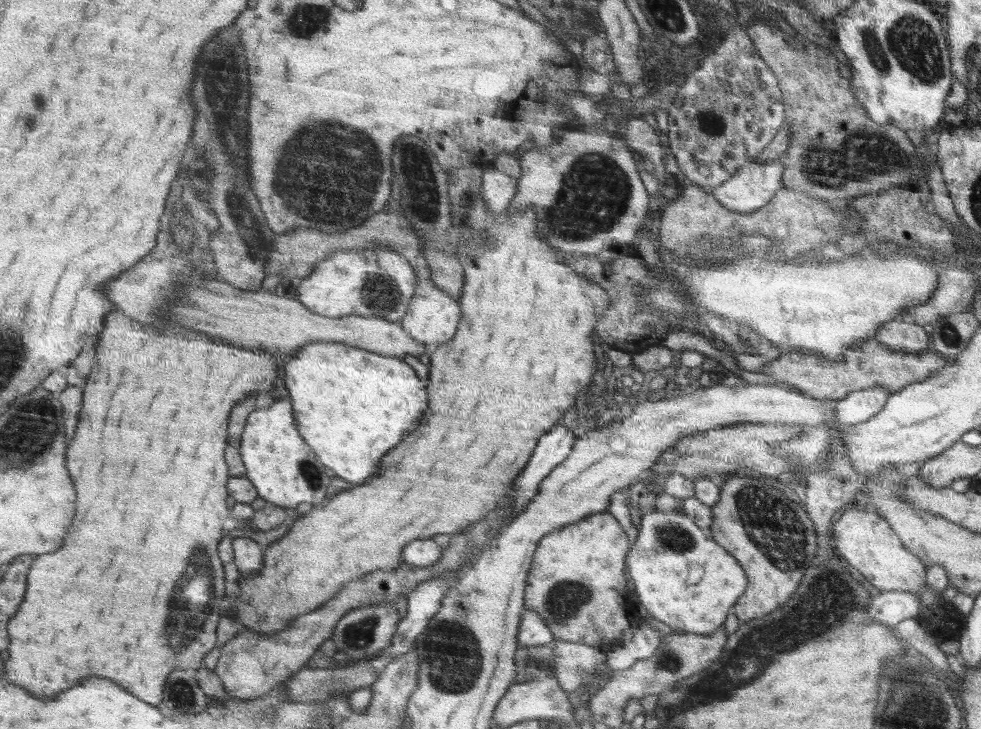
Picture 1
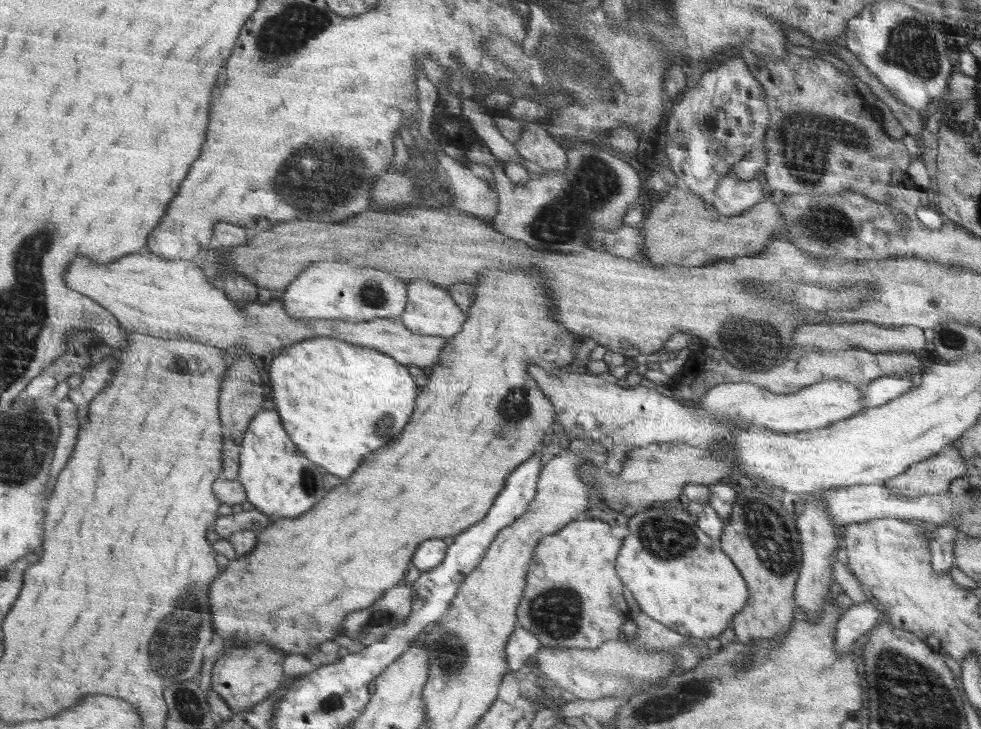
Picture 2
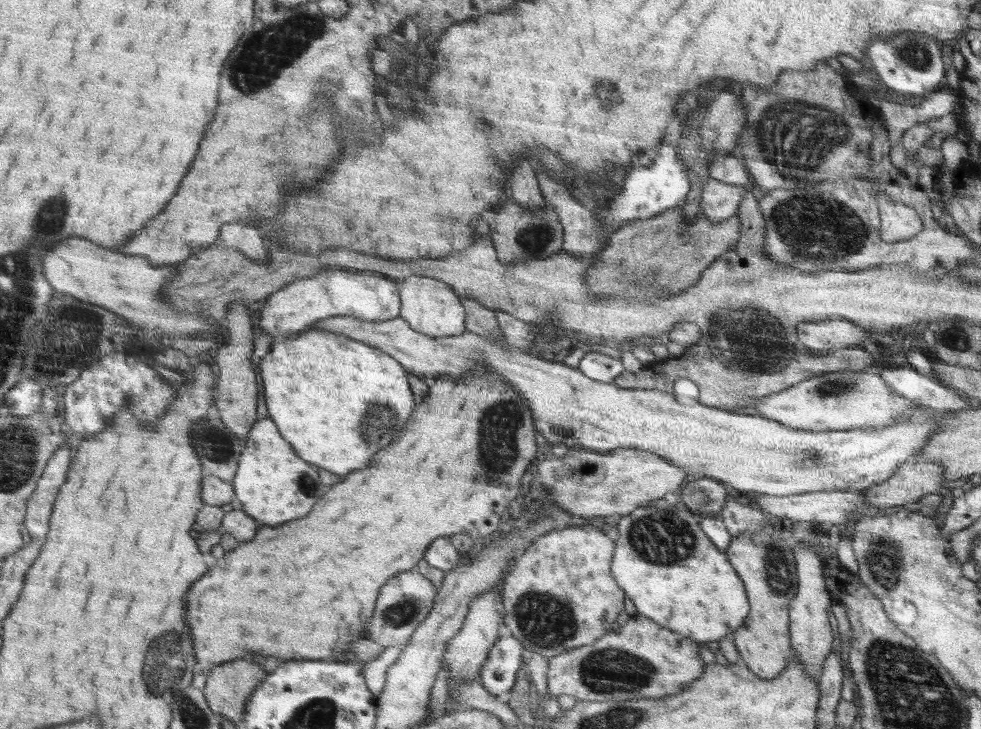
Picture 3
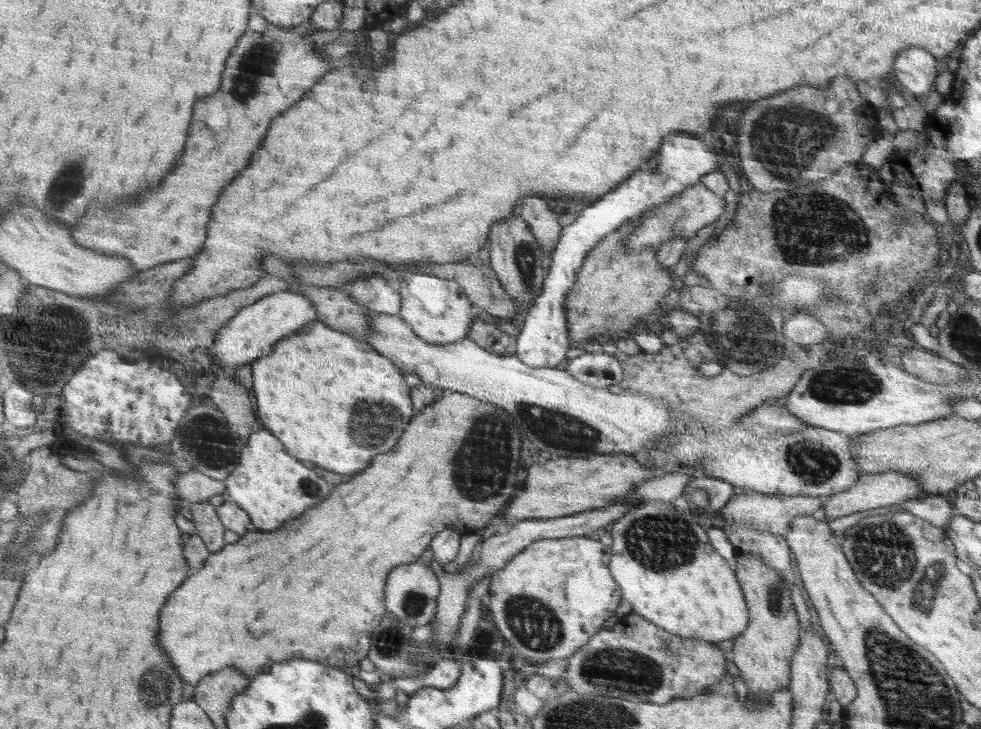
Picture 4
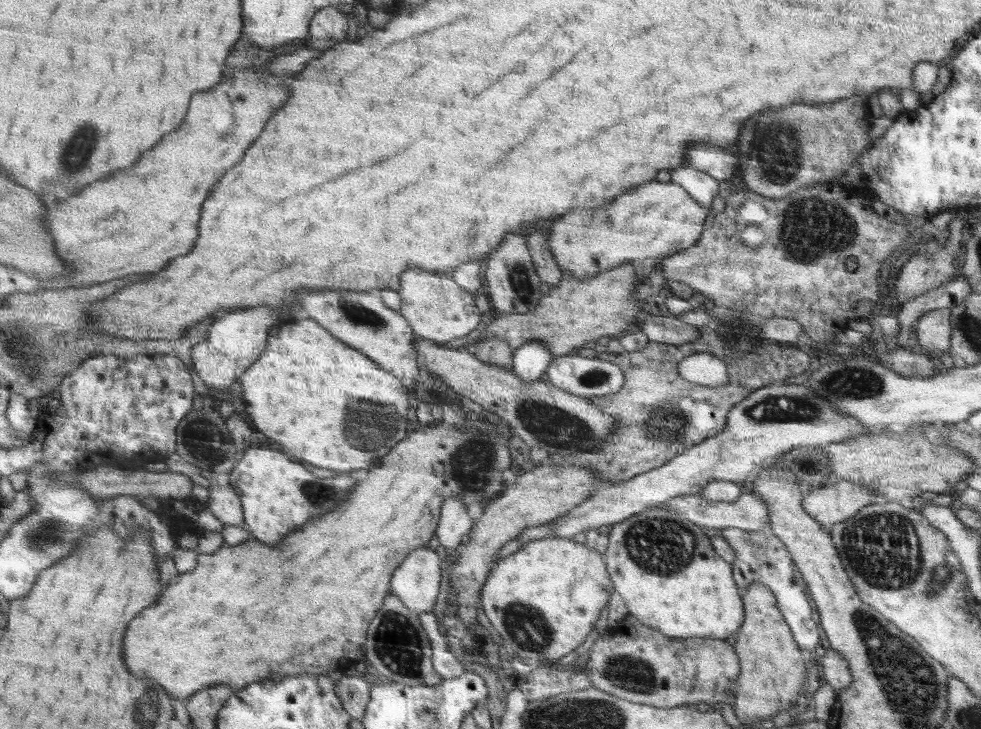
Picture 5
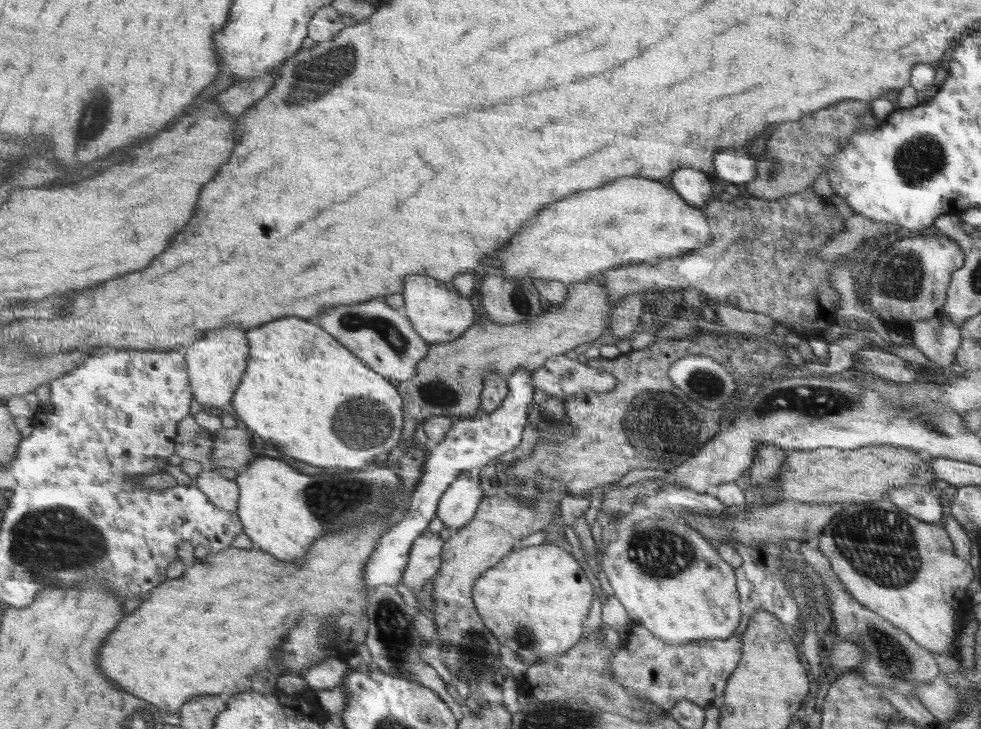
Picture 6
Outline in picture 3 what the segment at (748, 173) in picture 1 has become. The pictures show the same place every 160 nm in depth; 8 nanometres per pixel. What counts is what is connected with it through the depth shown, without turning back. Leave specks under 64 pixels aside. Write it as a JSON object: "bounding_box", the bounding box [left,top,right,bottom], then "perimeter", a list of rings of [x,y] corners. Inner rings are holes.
{"bounding_box":[699,180,749,222],"perimeter":[[[710,180],[705,188],[699,214],[708,216],[711,222],[721,222],[737,214],[745,202],[749,190],[744,186]]]}

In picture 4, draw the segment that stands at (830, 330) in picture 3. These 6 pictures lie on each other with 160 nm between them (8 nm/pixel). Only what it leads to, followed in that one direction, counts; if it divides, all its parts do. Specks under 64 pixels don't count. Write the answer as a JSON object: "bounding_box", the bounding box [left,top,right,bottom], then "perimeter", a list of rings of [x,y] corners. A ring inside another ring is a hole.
{"bounding_box":[783,312,830,345],"perimeter":[[[796,312],[783,322],[783,335],[796,344],[820,345],[830,342],[827,328],[810,314]]]}

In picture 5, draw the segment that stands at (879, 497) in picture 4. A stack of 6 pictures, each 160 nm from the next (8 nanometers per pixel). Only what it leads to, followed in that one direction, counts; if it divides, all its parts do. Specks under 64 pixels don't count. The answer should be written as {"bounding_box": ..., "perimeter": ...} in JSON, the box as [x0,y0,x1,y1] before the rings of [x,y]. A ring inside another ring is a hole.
{"bounding_box":[802,480,872,529],"perimeter":[[[846,480],[806,492],[802,505],[810,516],[829,529],[834,523],[856,515],[872,498],[871,488]]]}

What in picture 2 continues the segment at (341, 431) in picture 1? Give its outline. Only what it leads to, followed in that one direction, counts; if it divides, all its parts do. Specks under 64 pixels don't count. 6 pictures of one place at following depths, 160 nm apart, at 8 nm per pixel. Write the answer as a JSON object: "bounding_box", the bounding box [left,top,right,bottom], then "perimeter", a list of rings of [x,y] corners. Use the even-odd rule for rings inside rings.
{"bounding_box":[270,337,418,479],"perimeter":[[[330,337],[292,346],[270,361],[270,402],[282,412],[284,427],[302,453],[328,473],[348,479],[366,454],[402,432],[414,412],[418,386],[407,365],[373,348]]]}

